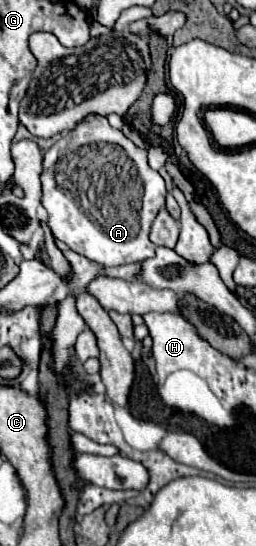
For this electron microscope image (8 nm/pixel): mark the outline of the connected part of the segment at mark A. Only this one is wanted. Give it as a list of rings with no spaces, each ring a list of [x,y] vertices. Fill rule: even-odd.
[[[86,118],[86,122],[80,122],[74,130],[66,132],[62,140],[44,152],[42,206],[48,212],[48,226],[54,238],[62,240],[70,250],[100,266],[144,262],[154,256],[156,246],[150,242],[148,234],[158,210],[164,204],[164,198],[164,180],[148,166],[146,150],[138,148],[120,130],[112,128],[106,118]]]

